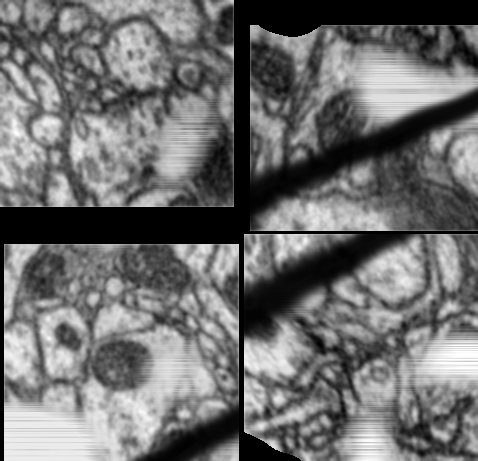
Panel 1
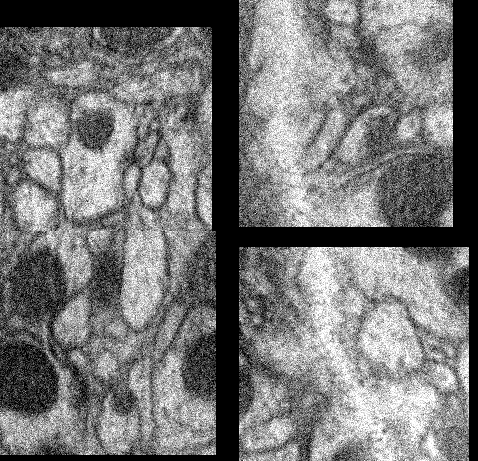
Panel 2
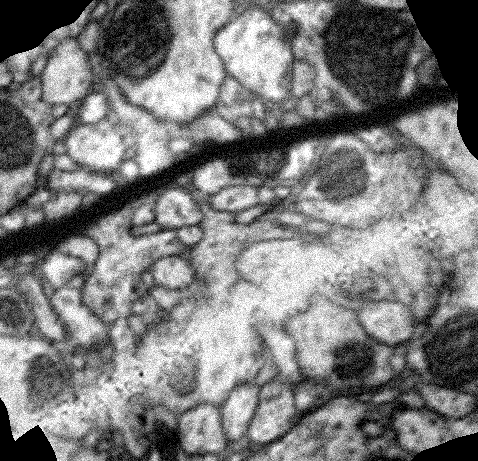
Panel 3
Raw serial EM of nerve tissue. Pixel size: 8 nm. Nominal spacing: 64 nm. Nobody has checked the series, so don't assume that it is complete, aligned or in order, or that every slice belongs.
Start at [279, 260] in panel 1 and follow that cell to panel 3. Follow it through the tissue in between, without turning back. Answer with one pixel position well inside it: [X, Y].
[275, 409]

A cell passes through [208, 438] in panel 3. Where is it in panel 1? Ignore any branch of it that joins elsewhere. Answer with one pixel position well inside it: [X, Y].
[66, 341]

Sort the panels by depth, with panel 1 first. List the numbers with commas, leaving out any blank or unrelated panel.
1, 2, 3

